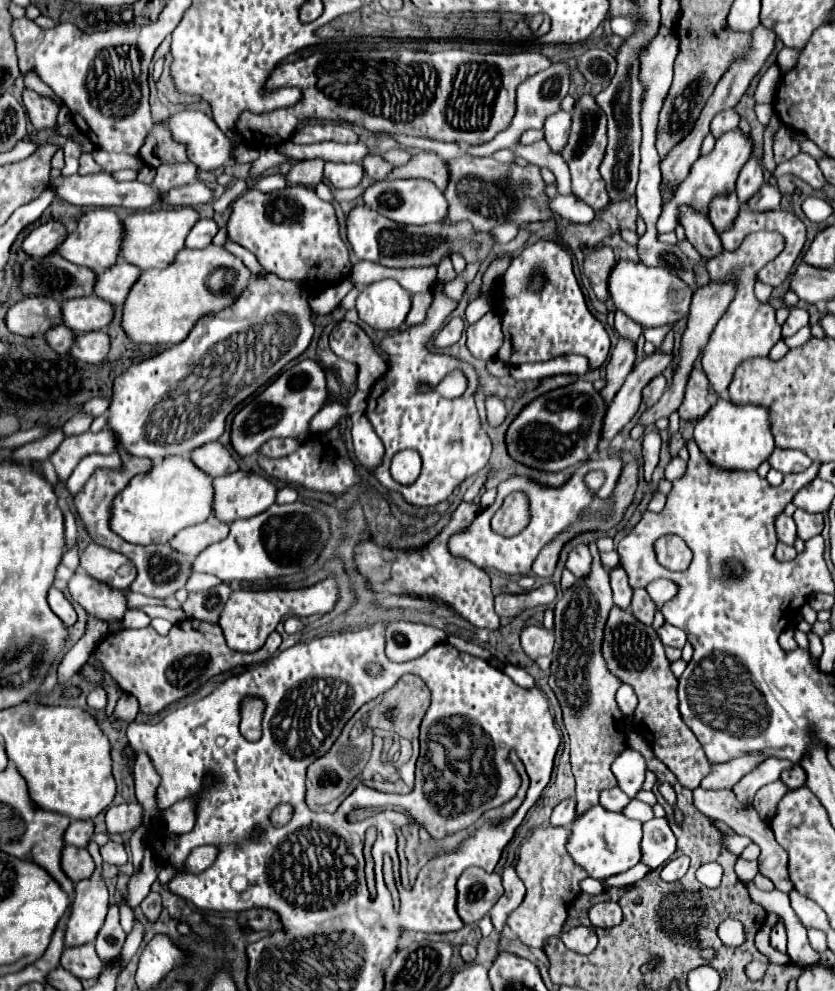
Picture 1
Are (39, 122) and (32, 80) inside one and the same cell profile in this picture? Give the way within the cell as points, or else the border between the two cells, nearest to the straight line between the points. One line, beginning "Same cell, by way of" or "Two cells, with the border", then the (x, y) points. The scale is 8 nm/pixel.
Two cells, with the border (27, 87), (37, 92), (37, 94), (50, 96), (51, 98), (53, 98), (53, 100), (56, 100), (60, 105)

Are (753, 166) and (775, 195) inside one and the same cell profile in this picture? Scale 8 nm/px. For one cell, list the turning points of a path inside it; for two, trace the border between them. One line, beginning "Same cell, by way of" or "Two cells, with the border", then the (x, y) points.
Two cells, with the border (746, 207), (747, 202), (762, 188), (762, 185), (765, 183)

